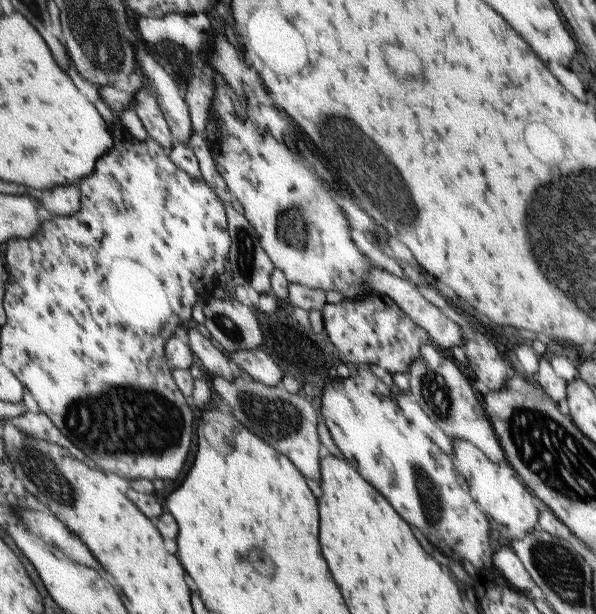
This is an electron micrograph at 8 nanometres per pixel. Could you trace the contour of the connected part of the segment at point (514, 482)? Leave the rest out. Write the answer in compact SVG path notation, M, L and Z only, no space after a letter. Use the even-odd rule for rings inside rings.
M454 439L453 455L459 471L468 479L471 495L480 503L480 510L496 520L496 524L506 527L509 538L523 539L538 526L539 511L536 498L532 498L531 490L528 490L516 472L510 468L510 464L496 464L485 452L482 452L475 444L464 439Z

